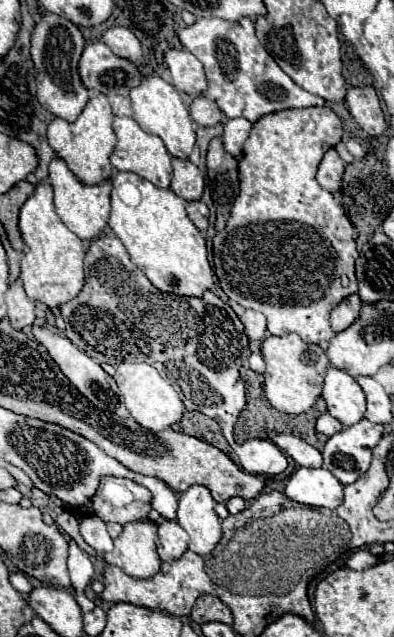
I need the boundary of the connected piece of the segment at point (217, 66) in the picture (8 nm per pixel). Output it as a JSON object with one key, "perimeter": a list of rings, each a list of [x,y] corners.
{"perimeter":[[[218,17],[198,19],[194,25],[184,27],[178,33],[178,39],[204,65],[208,79],[208,89],[204,97],[218,103],[218,107],[228,119],[244,117],[250,123],[256,123],[260,117],[268,113],[286,109],[322,107],[326,103],[322,97],[316,97],[298,87],[276,65],[276,61],[258,43],[254,33],[254,21],[248,17],[242,17],[234,23]]]}

